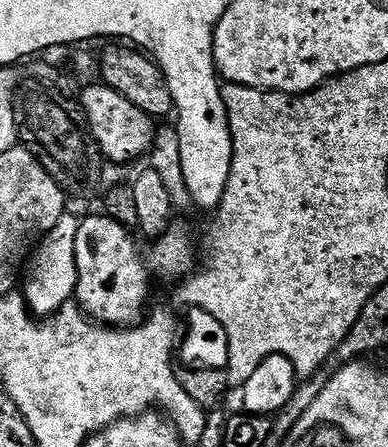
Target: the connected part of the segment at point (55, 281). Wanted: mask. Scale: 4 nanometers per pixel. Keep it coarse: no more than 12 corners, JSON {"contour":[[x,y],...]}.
{"contour":[[64,213],[35,246],[21,292],[50,317],[77,287],[80,218]]}

